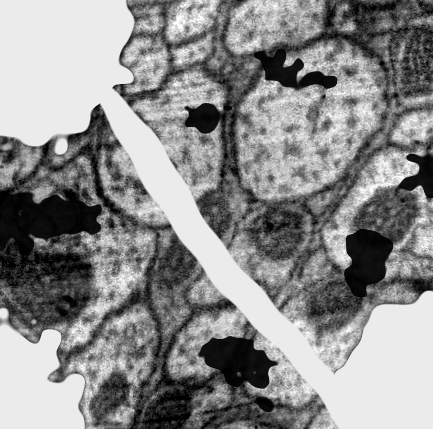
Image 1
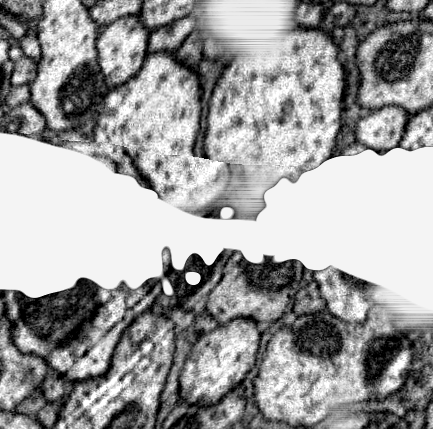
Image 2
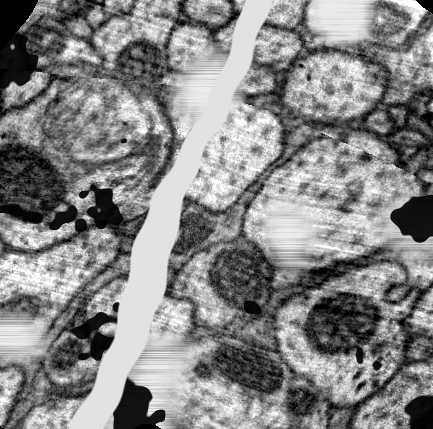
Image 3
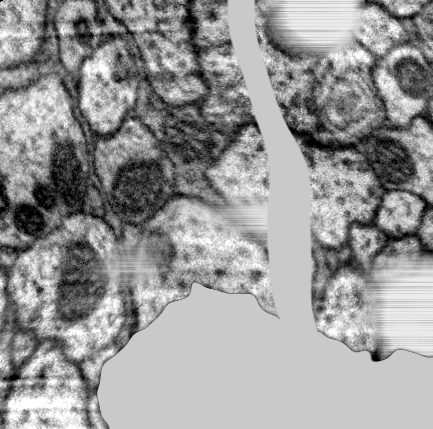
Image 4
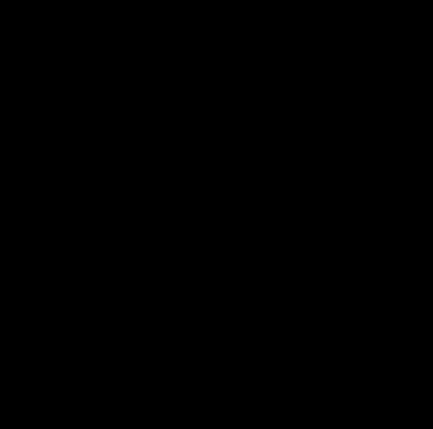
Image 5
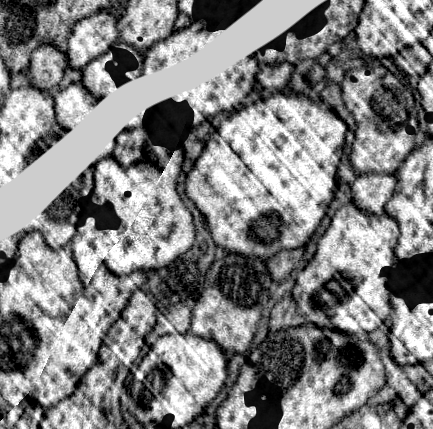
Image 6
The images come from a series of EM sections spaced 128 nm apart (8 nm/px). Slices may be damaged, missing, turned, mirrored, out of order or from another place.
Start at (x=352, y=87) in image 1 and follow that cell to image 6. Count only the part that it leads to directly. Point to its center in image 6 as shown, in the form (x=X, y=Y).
(x=268, y=177)

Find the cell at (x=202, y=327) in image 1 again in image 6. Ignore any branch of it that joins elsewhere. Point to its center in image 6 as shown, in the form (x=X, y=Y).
(x=169, y=384)

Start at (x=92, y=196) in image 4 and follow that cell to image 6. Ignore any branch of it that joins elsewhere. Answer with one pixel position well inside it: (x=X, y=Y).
(x=285, y=315)

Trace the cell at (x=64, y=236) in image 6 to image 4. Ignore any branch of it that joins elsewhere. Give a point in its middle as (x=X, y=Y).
(x=406, y=161)

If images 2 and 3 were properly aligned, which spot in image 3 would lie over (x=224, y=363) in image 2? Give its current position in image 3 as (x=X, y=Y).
(x=164, y=327)

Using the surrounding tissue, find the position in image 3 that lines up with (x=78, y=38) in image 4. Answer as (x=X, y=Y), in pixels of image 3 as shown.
(x=72, y=361)

